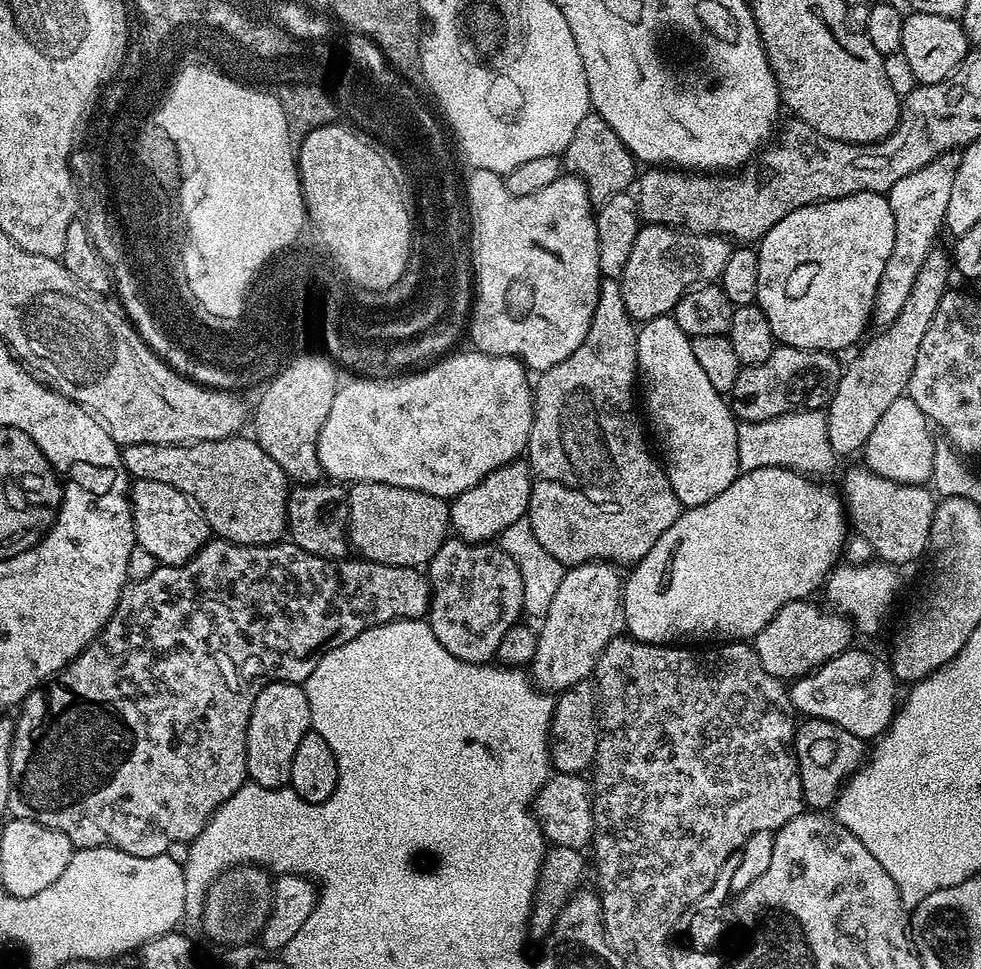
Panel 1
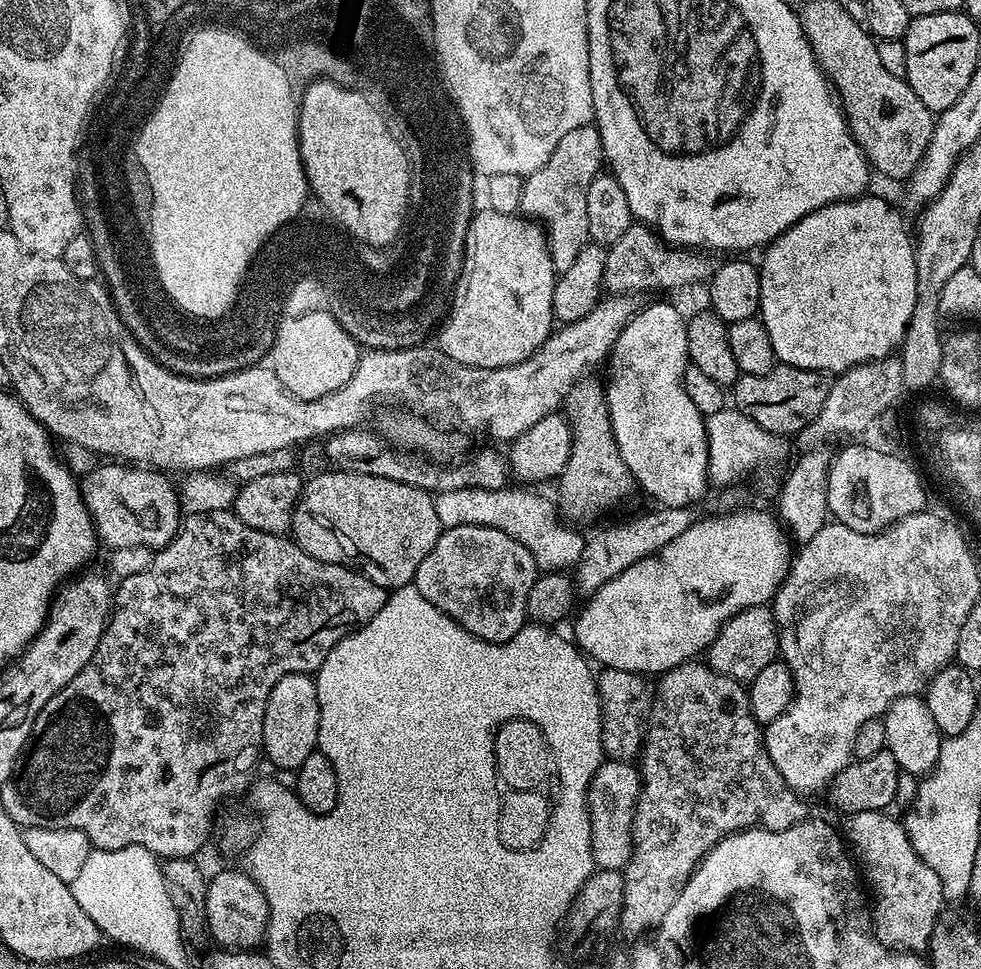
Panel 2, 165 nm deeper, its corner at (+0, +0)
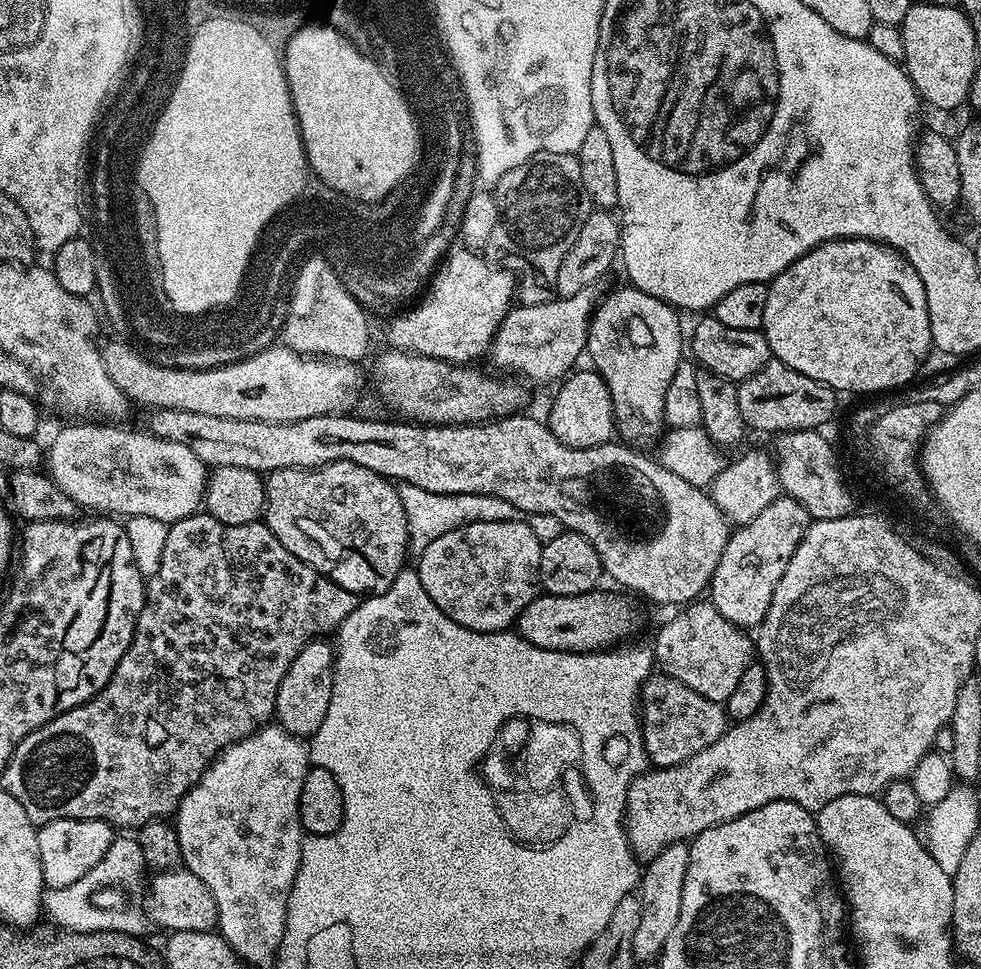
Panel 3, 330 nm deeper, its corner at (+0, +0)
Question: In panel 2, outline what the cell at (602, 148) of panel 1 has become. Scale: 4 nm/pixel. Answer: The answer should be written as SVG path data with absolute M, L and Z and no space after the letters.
M591 123L570 130L570 134L558 142L554 154L550 154L546 166L523 177L520 212L525 217L535 218L542 225L548 237L548 253L552 256L552 264L557 273L570 270L574 258L578 258L584 245L589 243L586 190L590 190L590 182L601 175L605 164L600 132L595 123Z

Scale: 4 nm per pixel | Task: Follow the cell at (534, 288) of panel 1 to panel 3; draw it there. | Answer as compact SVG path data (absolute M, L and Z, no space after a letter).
M449 251L446 259L436 269L436 274L432 277L426 291L419 297L418 303L409 307L403 314L393 315L389 319L392 321L388 324L388 340L392 343L389 345L393 349L411 352L414 356L429 356L435 360L447 360L459 365L479 361L476 359L483 352L485 355L491 349L492 342L495 340L509 308L513 307L518 284L511 272L493 266L483 255L475 256L472 253L475 251L464 251L468 252Z

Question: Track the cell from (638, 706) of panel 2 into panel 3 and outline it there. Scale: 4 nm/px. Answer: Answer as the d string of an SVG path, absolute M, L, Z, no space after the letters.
M653 674L640 690L638 705L640 729L649 761L657 768L669 768L686 762L698 750L706 750L729 727L725 709L710 698L702 698L698 690L682 686L673 676Z

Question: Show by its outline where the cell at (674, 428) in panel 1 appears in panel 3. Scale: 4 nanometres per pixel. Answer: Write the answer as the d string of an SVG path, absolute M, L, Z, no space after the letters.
M631 286L616 288L609 296L607 293L592 313L592 321L588 327L586 356L587 359L592 359L591 367L606 382L610 390L619 439L629 445L655 445L665 431L666 390L670 386L670 378L674 378L674 370L678 370L680 365L680 351L683 348L685 351L686 348L685 341L684 344L680 341L680 316L681 313L672 305Z

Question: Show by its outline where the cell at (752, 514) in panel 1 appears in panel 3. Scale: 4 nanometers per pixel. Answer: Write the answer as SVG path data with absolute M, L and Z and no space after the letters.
M593 590L577 596L541 594L522 610L518 635L542 650L555 652L602 652L611 649L619 640L627 641L636 628L636 612L620 596L612 592Z

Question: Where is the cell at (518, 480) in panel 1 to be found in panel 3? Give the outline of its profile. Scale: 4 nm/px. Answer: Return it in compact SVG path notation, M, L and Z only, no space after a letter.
M576 370L563 377L559 385L561 388L552 400L552 409L549 410L548 416L546 415L546 423L554 438L571 448L602 446L617 435L610 390L595 370L587 371Z

